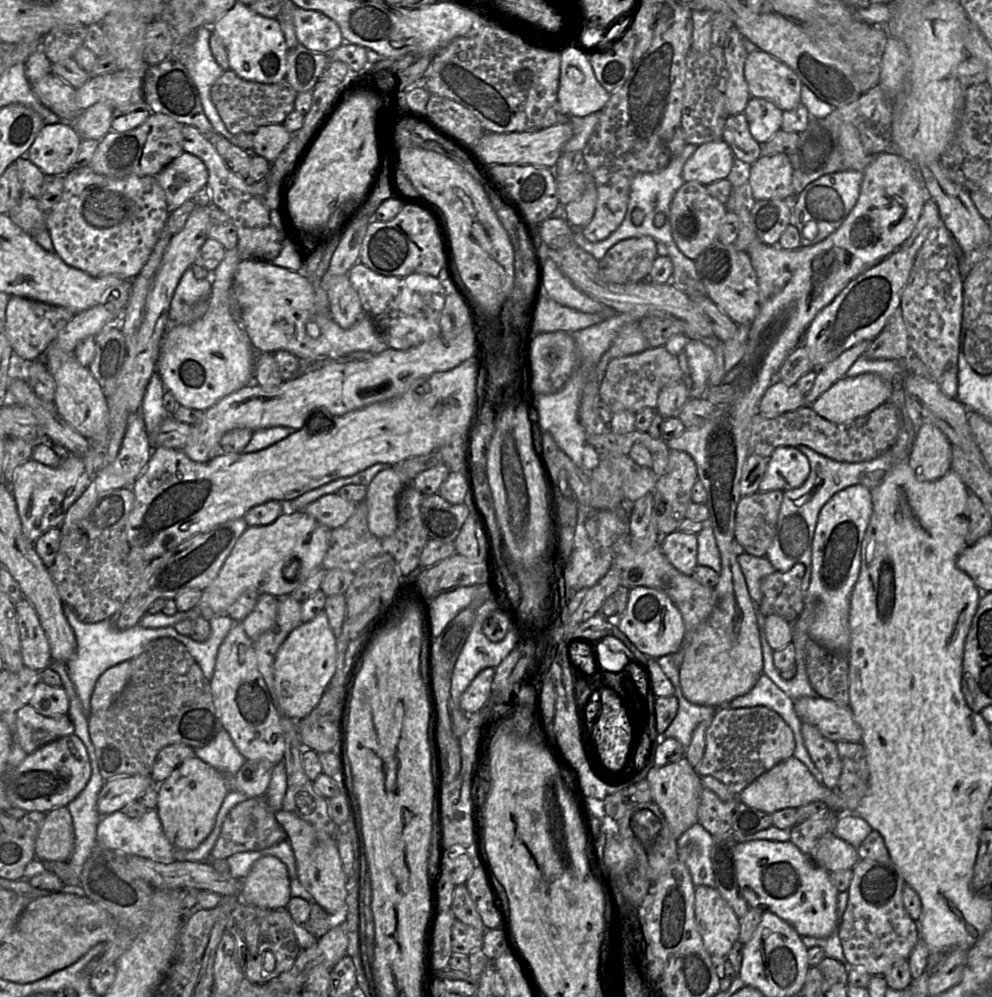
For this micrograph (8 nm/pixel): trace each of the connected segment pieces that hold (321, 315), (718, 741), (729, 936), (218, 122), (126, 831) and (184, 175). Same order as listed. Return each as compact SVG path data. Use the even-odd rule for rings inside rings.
M242 260L238 263L232 285L242 325L251 339L255 351L274 353L285 350L302 361L312 362L337 357L353 351L379 354L389 348L370 316L365 315L351 328L341 328L329 311L315 311L314 285L303 273L273 265L264 260ZM315 322L320 335L312 338L306 326Z
M729 706L719 708L705 734L705 751L702 760L694 768L700 777L712 776L722 782L734 794L740 794L760 775L776 764L793 756L794 735L786 722L775 711L765 706L733 709Z
M695 887L695 921L708 953L727 957L738 940L739 918L716 887Z
M201 26L195 31L191 54L185 60L184 65L197 87L204 113L214 130L238 147L238 141L227 130L211 99L211 88L215 81L223 74L224 70L211 53L209 38L212 29L208 27Z
M229 791L217 814L214 828L210 835L194 850L180 850L175 848L167 839L160 818L156 810L148 810L141 818L133 819L120 811L103 816L97 826L96 842L116 852L136 855L164 864L175 861L209 861L211 851L220 835L224 819L228 812L237 804L248 799L237 791Z
M183 152L155 177L164 190L170 214L207 186L208 170L200 158Z

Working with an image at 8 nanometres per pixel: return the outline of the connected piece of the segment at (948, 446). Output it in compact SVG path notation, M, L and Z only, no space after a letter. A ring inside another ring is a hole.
M924 421L908 462L919 481L933 482L951 469L952 444L934 424Z

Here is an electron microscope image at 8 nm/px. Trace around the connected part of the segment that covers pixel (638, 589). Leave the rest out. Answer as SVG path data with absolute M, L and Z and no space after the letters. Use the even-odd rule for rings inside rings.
M636 586L629 590L626 611L618 628L644 655L655 659L678 652L685 636L682 615L670 597L647 586Z

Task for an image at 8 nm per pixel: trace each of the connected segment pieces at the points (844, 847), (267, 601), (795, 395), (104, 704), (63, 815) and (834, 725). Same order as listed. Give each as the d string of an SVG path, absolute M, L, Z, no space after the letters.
M826 833L818 840L815 862L828 872L852 869L858 861L858 850L835 833Z
M261 593L254 610L241 621L252 641L273 627L277 617L278 602L277 597Z
M774 380L763 395L758 413L765 417L775 417L785 412L805 406L805 394L796 385L786 385Z
M123 661L107 669L95 684L90 714L108 709L123 691L132 674L132 661Z
M67 807L46 813L36 840L35 854L40 861L68 862L74 849L75 832Z
M801 697L793 701L795 713L802 723L815 726L827 739L861 743L862 730L849 708L821 697Z

